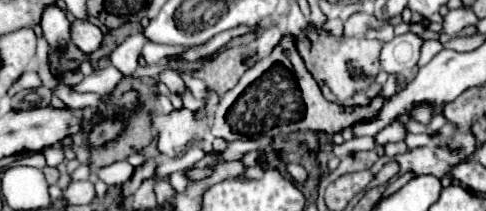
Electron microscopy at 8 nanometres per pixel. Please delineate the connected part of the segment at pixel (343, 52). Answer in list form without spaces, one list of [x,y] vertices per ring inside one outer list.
[[[307,28],[297,36],[297,46],[299,46],[299,54],[305,60],[307,70],[313,74],[313,78],[327,82],[329,90],[335,94],[339,104],[345,104],[357,92],[365,92],[371,86],[371,80],[381,72],[381,64],[379,64],[381,42],[379,40],[337,38],[337,36],[325,34],[325,30]]]

